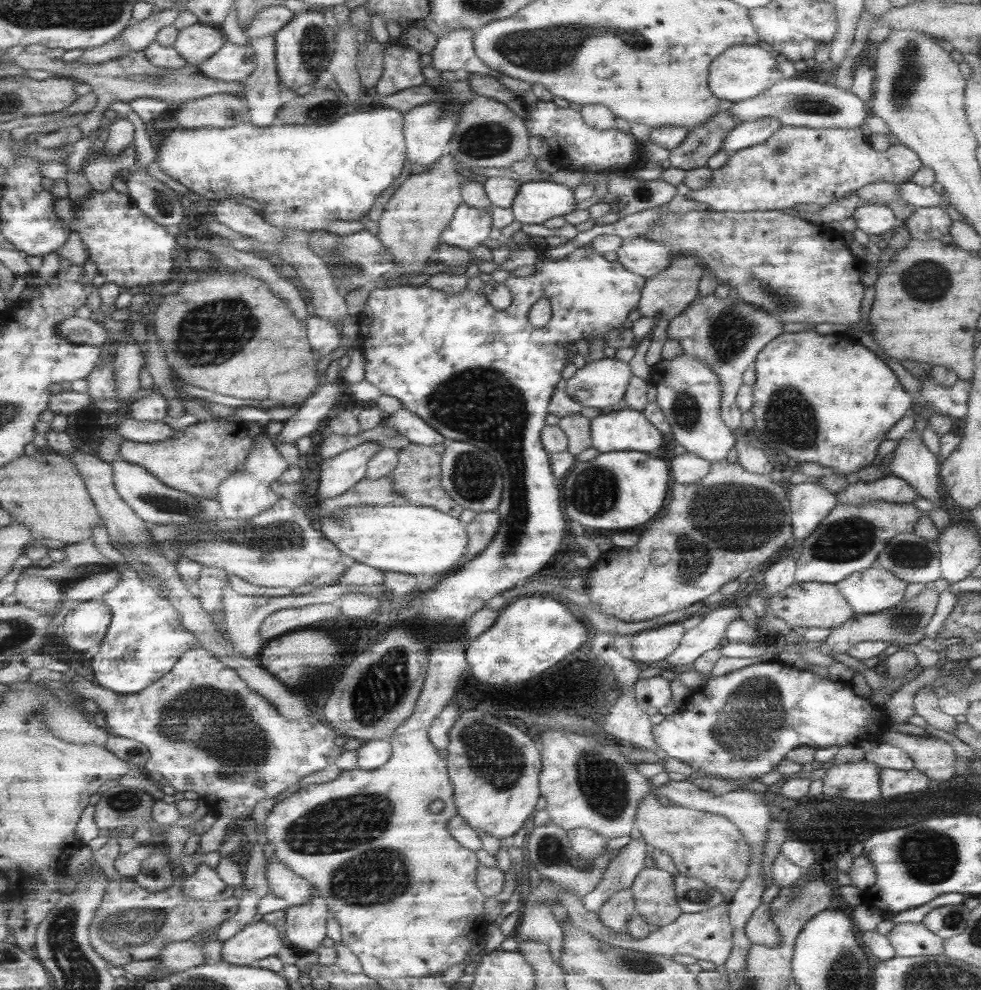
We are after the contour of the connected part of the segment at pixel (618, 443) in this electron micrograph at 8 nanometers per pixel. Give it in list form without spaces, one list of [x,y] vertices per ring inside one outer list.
[[[615,408],[591,420],[591,447],[598,452],[656,452],[663,434],[642,411]]]

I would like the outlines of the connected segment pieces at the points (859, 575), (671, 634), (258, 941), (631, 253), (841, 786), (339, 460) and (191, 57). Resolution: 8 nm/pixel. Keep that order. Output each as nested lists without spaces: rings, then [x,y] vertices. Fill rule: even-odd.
[[[873,566],[854,572],[836,586],[854,615],[869,615],[900,604],[908,585],[892,572]]]
[[[681,622],[668,623],[658,628],[639,632],[633,636],[631,642],[632,660],[636,663],[658,665],[664,662],[664,659],[670,654],[673,654],[684,635],[685,628]]]
[[[264,920],[254,921],[224,943],[223,957],[232,964],[254,964],[263,958],[277,956],[287,944],[276,925]]]
[[[638,236],[623,239],[622,246],[613,257],[627,271],[638,273],[648,280],[668,268],[674,254],[671,254],[667,246]]]
[[[869,760],[834,765],[823,779],[823,795],[865,803],[881,795],[880,768]]]
[[[370,440],[333,459],[325,459],[321,466],[319,498],[338,498],[367,478],[372,457],[383,447]]]
[[[197,22],[181,30],[175,48],[189,64],[202,66],[202,62],[216,56],[226,44],[227,36],[220,27]]]

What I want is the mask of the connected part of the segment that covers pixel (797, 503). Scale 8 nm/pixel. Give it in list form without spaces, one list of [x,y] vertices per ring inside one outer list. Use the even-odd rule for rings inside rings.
[[[804,482],[787,490],[791,508],[791,528],[796,542],[802,542],[828,513],[837,505],[836,495],[825,490],[821,484]]]

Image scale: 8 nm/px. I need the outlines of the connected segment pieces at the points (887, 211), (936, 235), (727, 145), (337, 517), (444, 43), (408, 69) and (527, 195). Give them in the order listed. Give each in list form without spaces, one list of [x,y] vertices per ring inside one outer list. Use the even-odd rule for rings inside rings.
[[[864,204],[859,206],[851,217],[856,220],[857,230],[861,234],[880,235],[888,230],[894,230],[899,220],[894,217],[892,209],[888,205]]]
[[[928,207],[914,209],[914,213],[905,220],[911,238],[916,240],[940,239],[943,234],[948,234],[952,219],[942,207]]]
[[[762,118],[740,123],[728,132],[719,150],[733,154],[743,148],[748,148],[750,145],[760,144],[781,126],[774,118]]]
[[[410,503],[390,506],[355,506],[338,509],[332,516],[326,516],[317,522],[318,528],[326,538],[342,550],[351,561],[388,572],[402,572],[419,578],[433,577],[452,571],[466,558],[470,550],[470,533],[466,524],[450,513],[430,506],[411,505]]]
[[[469,28],[454,29],[448,32],[444,38],[440,38],[436,51],[432,54],[434,61],[431,67],[438,70],[440,74],[446,71],[459,73],[476,74],[476,76],[491,76],[496,79],[500,79],[504,76],[502,73],[491,70],[480,58],[478,58],[476,52],[474,52],[474,39],[475,31],[471,31]]]
[[[394,40],[392,43],[394,45],[386,47],[386,72],[382,81],[378,84],[378,89],[375,91],[376,94],[382,96],[392,96],[415,87],[422,87],[426,82],[422,54],[410,47],[408,43],[406,48],[397,45]]]
[[[553,181],[526,182],[520,186],[511,209],[522,224],[542,224],[548,218],[570,214],[577,204],[574,197],[570,188]]]

